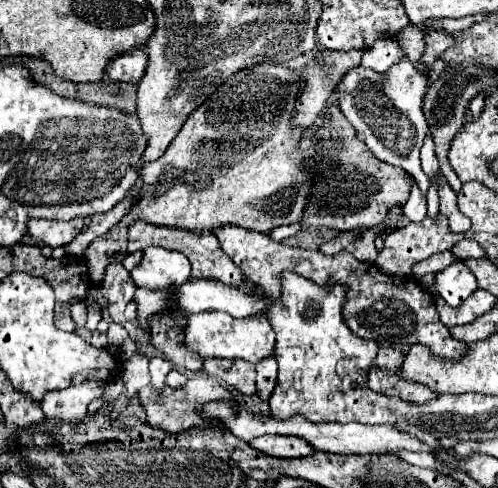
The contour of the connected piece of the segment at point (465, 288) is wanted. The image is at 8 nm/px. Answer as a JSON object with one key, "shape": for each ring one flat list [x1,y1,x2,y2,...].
{"shape":[[457,260,443,272,437,272,435,288,449,306,457,308,473,294,473,290,477,290,477,282,475,276,465,268,465,264]]}

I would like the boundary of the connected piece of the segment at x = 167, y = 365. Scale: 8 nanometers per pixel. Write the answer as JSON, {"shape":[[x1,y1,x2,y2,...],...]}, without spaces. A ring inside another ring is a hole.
{"shape":[[151,358,151,386,161,394,167,388,167,374,173,370,173,364,165,358]]}

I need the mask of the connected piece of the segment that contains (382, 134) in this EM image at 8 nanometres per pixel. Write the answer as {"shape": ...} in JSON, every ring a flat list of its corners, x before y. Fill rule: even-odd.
{"shape":[[405,58,385,76,367,74,367,68,363,66,349,70,337,88,341,112,355,126,355,130,363,134,363,140,373,156,385,164,405,168,409,174,413,174,413,178,417,178,419,188,425,194,429,188,429,178,421,172,419,150,427,136,427,122,421,112,427,78]]}

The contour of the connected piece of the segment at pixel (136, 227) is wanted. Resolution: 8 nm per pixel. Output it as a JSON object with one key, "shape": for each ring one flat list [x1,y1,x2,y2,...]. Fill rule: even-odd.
{"shape":[[143,218,135,220,129,226,129,244,127,244,127,252,133,250,145,250,149,246,163,246,169,250,177,250,181,254,185,254,191,262,191,276,193,278,217,278,223,280,227,284,245,284,245,276,241,274,239,268,235,268,233,260,223,252,217,236,213,236,213,232,205,230,205,232,193,232,193,230,183,230,183,228,171,228,171,226,157,226,157,224,149,224]]}

